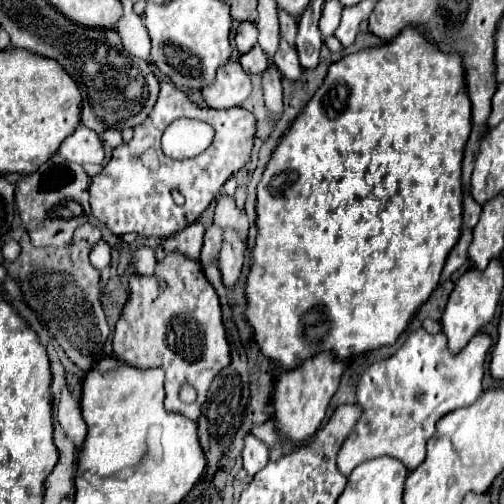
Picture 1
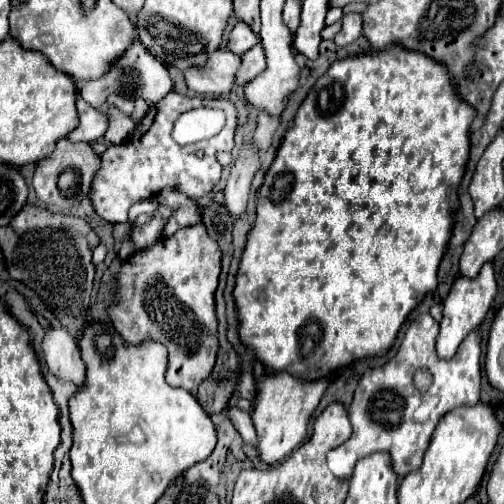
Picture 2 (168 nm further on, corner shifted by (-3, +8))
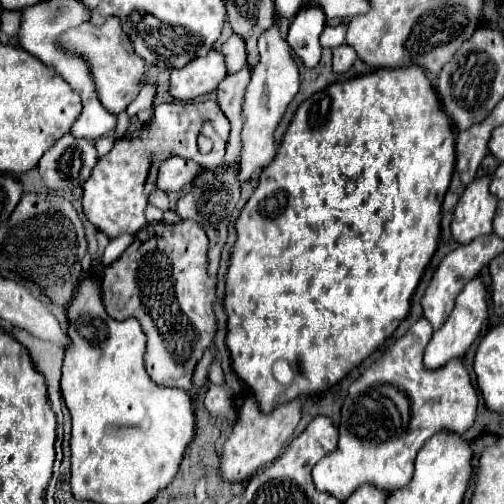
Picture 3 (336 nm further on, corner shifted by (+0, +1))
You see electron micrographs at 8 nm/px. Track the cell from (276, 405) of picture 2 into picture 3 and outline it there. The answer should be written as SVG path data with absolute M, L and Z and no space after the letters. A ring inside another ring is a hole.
M247 397L243 405L239 407L237 423L233 425L233 433L223 445L223 455L221 455L221 479L227 483L241 483L261 471L263 467L271 465L287 447L295 427L301 421L301 399L293 399L289 403L279 405L271 413L263 413L259 409L259 403L255 397Z

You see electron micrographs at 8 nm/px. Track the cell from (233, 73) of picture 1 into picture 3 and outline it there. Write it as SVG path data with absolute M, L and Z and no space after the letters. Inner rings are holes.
M209 51L207 57L193 59L193 63L183 69L171 71L169 91L175 99L191 101L195 97L209 95L217 91L217 85L227 77L227 67L223 55L217 51Z

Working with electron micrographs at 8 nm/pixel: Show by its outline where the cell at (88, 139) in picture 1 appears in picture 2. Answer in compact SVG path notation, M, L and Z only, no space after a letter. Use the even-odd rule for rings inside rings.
M78 96L78 114L80 114L80 124L74 128L68 138L72 142L96 142L104 136L108 130L108 116L96 108L92 108L82 96Z

